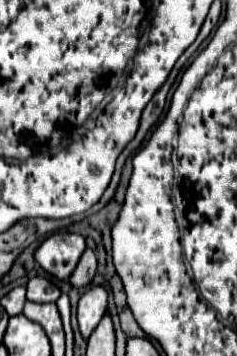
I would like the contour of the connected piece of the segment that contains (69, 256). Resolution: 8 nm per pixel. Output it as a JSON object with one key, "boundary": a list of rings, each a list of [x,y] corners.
{"boundary":[[[57,233],[47,237],[35,251],[35,261],[53,277],[69,279],[77,267],[83,251],[85,239],[77,233]]]}

